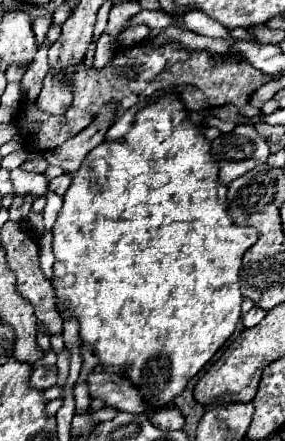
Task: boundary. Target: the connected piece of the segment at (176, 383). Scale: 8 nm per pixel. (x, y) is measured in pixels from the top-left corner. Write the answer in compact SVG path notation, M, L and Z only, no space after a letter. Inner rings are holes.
M165 96L157 102L139 110L133 128L113 142L103 142L95 150L87 154L81 168L77 170L67 194L63 196L63 208L53 226L53 290L57 296L57 304L63 304L61 314L65 318L77 318L81 328L83 344L99 358L103 368L119 366L125 368L123 374L127 380L141 392L147 406L159 410L171 404L177 396L183 394L187 382L213 358L213 354L225 344L225 340L235 332L237 322L241 318L241 290L239 290L239 268L241 258L253 242L257 242L257 230L247 226L235 226L227 214L227 188L217 180L217 164L211 160L209 142L205 140L201 126L193 126L187 118L183 104L177 96Z

